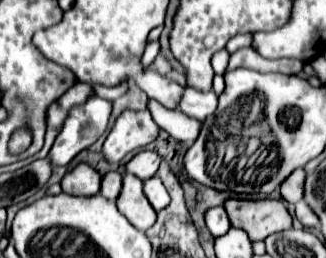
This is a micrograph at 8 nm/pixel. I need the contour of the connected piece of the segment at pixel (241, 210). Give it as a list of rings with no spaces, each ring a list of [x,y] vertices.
[[[225,201],[225,209],[233,227],[243,229],[251,241],[265,241],[277,231],[287,231],[293,227],[293,217],[289,215],[283,201]]]

